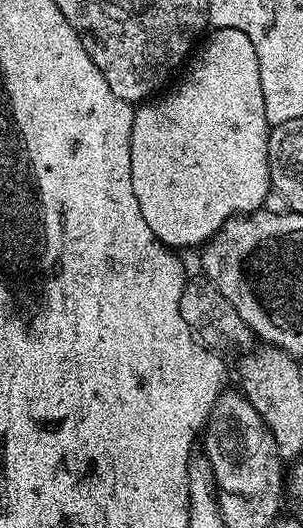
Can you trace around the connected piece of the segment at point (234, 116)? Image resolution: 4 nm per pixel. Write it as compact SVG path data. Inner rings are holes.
M218 27L212 33L209 43L200 44L197 60L195 55L188 64L189 72L164 93L142 102L133 112L131 189L135 189L135 201L139 201L143 221L147 221L151 233L155 233L160 243L170 249L200 248L233 216L262 210L264 199L271 190L271 125L265 116L255 45L251 45L251 37L239 29Z

